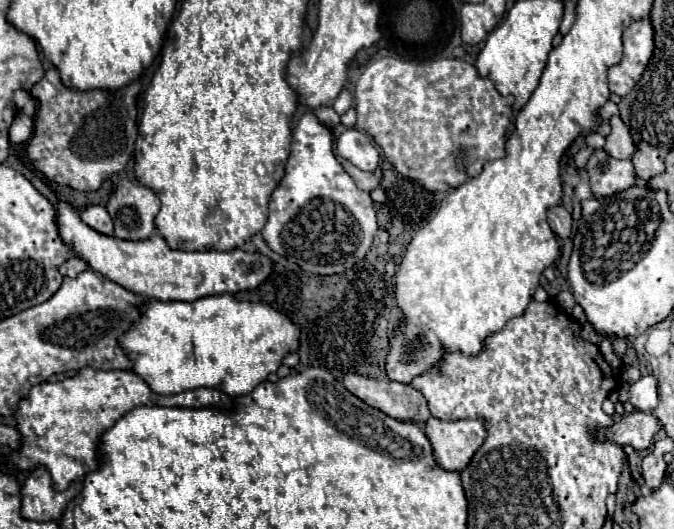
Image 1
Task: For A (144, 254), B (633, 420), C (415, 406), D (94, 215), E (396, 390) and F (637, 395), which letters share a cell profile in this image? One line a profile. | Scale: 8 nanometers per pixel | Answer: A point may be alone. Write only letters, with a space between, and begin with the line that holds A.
A
B
C E
D
F

